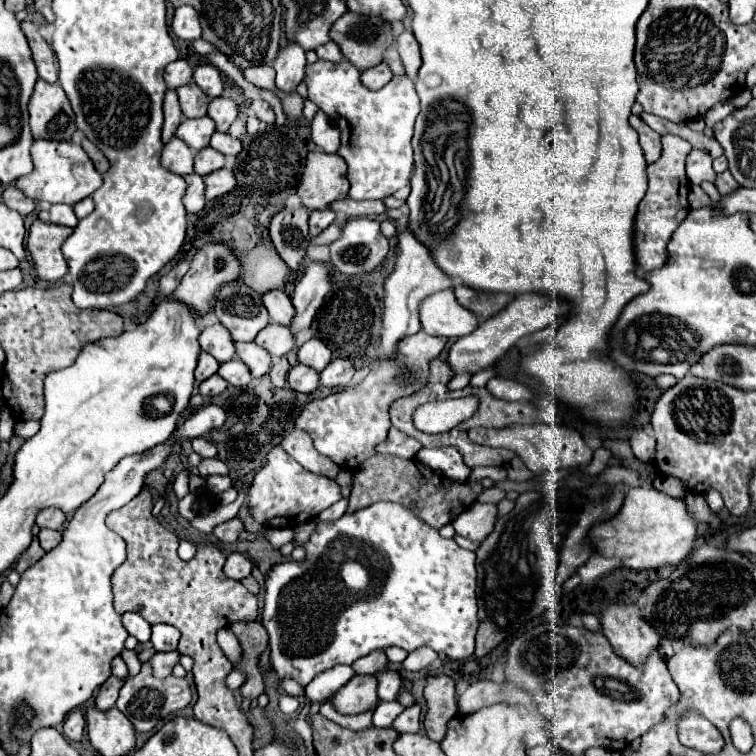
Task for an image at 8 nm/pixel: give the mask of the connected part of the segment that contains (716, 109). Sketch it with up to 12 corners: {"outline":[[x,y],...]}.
{"outline":[[718,102],[706,114],[704,122],[712,128],[732,114],[732,102]]}

